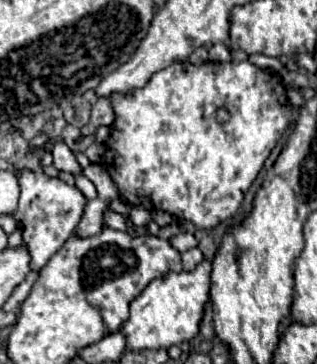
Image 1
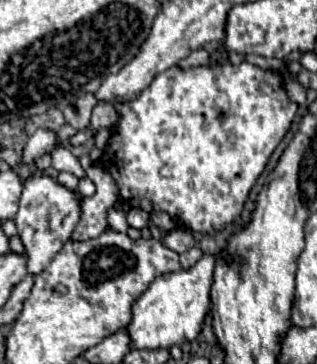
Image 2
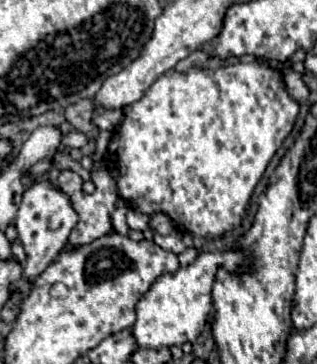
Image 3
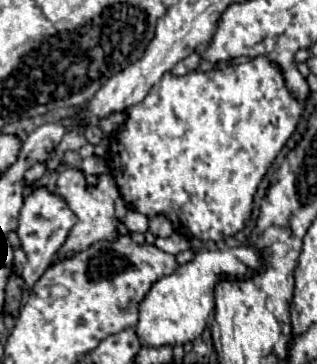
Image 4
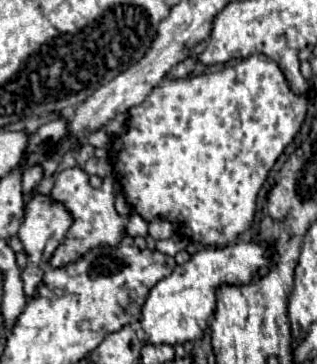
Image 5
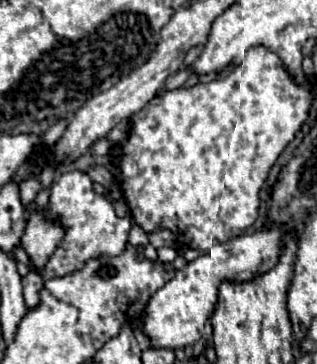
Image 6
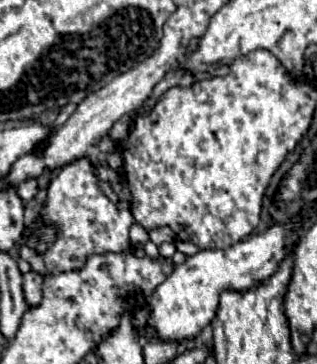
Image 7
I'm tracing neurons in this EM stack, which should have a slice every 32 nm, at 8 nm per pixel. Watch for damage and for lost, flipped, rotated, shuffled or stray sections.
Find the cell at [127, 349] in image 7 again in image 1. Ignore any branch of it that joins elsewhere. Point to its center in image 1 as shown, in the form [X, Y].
[111, 349]

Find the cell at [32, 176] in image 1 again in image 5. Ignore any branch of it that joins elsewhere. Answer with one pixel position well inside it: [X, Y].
[45, 226]

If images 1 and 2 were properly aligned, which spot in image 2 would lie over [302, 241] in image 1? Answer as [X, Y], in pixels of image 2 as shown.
[302, 241]

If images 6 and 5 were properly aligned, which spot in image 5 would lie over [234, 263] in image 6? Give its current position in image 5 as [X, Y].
[234, 269]

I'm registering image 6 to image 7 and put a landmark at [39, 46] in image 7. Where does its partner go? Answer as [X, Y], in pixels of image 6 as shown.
[39, 52]

